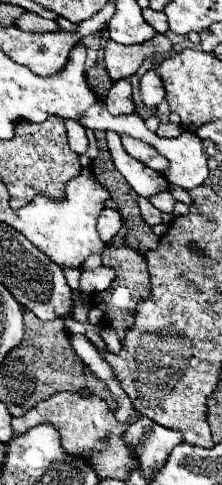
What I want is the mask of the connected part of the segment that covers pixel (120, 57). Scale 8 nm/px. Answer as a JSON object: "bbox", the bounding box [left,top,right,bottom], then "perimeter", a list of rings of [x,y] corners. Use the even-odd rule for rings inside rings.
{"bbox":[104,33,172,81],"perimeter":[[[160,33],[154,39],[140,45],[120,45],[108,39],[104,49],[104,67],[108,71],[108,77],[112,81],[118,81],[134,75],[144,59],[156,53],[170,53],[170,51],[172,51],[170,39]]]}

